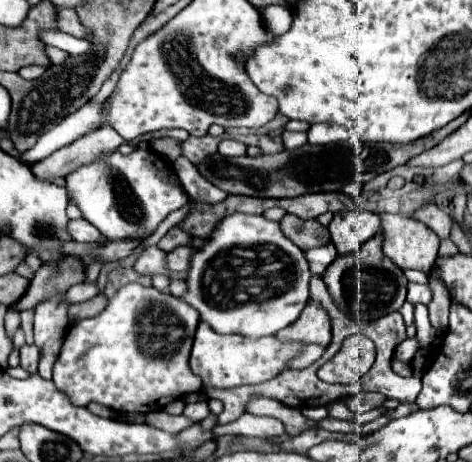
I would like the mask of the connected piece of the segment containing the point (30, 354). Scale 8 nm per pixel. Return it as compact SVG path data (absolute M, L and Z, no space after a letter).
M24 345L24 347L20 347L20 367L26 369L28 373L36 373L38 357L40 357L40 351L38 351L36 345Z

